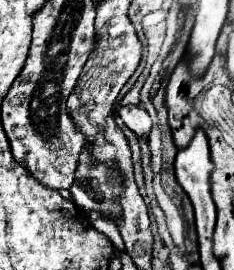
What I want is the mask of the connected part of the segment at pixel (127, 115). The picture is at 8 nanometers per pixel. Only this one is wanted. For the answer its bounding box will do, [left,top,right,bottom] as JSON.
[120,106,152,138]

